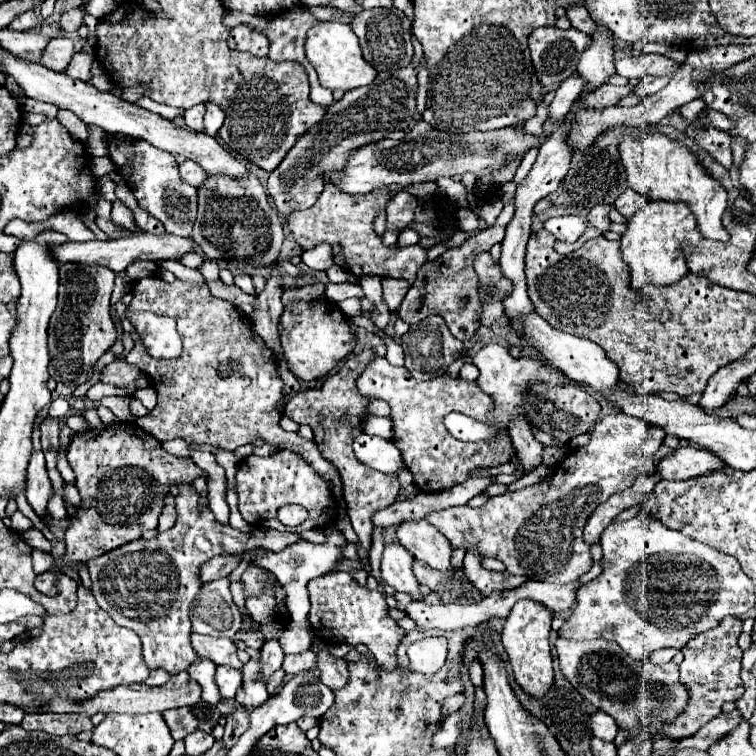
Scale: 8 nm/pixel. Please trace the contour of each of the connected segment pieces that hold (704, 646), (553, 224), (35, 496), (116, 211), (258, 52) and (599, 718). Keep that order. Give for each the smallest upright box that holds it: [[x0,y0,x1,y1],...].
[[663,618,743,738],[543,216,587,242],[27,430,51,514],[111,200,141,232],[229,24,269,56],[589,712,619,742]]

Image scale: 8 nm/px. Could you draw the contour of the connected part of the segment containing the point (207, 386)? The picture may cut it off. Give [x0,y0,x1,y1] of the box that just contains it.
[125,276,341,496]

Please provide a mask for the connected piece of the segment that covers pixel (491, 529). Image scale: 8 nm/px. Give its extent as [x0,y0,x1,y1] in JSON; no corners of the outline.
[425,412,665,582]

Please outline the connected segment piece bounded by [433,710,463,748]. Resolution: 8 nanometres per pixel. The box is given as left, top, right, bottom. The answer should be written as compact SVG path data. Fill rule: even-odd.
M461 710L453 712L449 718L445 718L441 730L433 736L433 746L435 748L445 748L457 742L457 738L461 736Z

